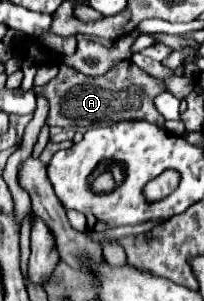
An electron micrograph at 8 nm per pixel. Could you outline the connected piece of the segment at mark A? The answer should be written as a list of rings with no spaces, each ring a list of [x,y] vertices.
[[[129,60],[117,62],[103,76],[85,76],[71,66],[61,64],[59,74],[45,86],[37,88],[37,94],[45,94],[49,100],[49,116],[47,124],[51,126],[93,126],[103,122],[119,122],[119,120],[145,120],[159,128],[163,128],[165,118],[153,108],[153,98],[161,94],[163,82],[151,78],[147,72],[137,68]]]

